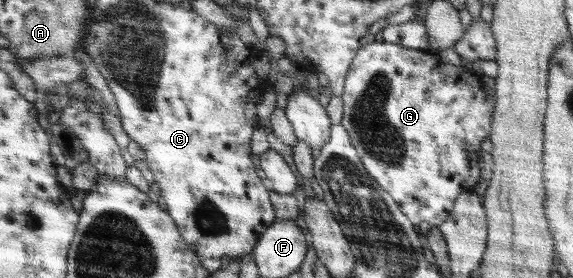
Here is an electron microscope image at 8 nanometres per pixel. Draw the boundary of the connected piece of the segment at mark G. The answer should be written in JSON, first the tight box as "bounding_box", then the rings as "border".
{"bounding_box":[341,41,495,229],"border":[[[374,41],[362,46],[361,50],[357,51],[356,60],[352,61],[350,72],[346,77],[342,99],[344,115],[341,126],[349,133],[352,145],[357,149],[367,172],[392,195],[397,203],[400,203],[400,209],[405,210],[405,214],[418,229],[438,227],[443,224],[445,218],[449,218],[449,212],[455,208],[456,198],[463,193],[463,186],[467,186],[467,180],[471,178],[471,164],[475,162],[481,142],[490,136],[492,130],[495,100],[485,90],[485,86],[481,86],[481,82],[475,76],[469,76],[469,74],[465,76],[461,65],[445,64],[437,56],[431,56],[431,52],[404,47],[397,43]]]}

